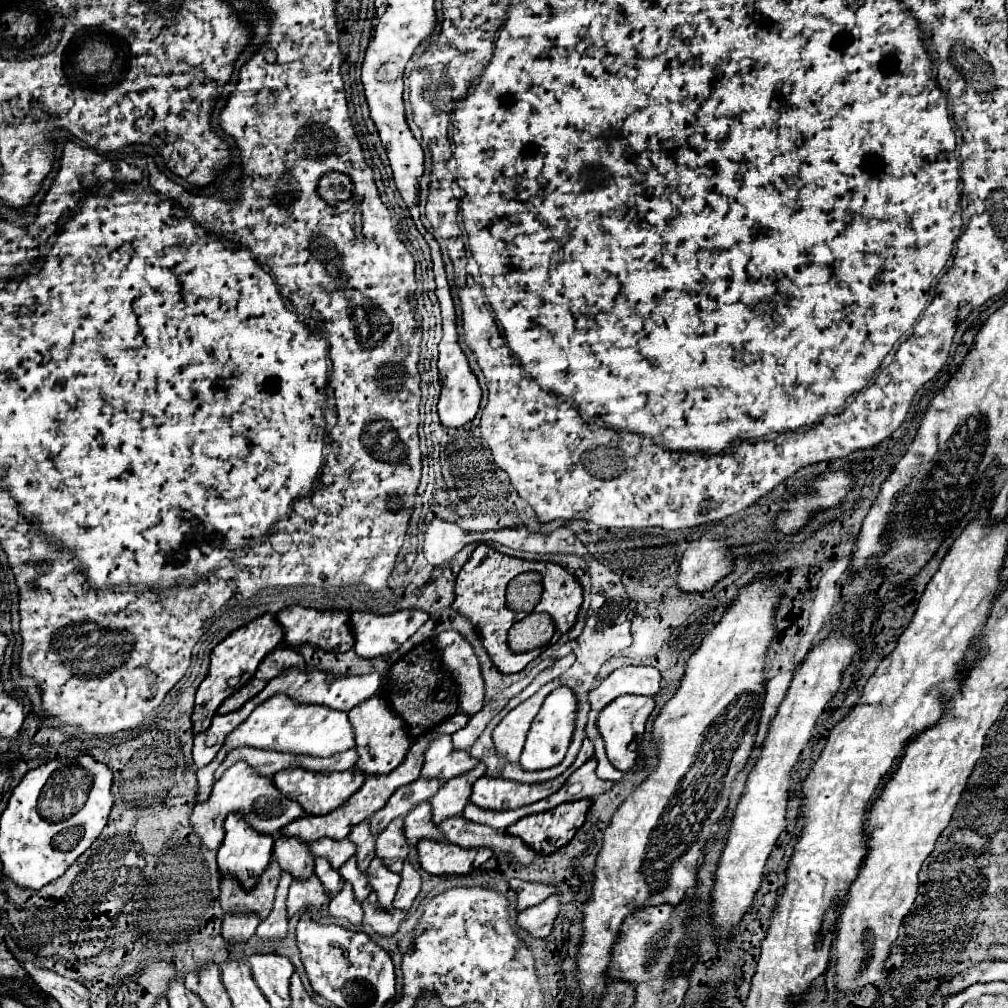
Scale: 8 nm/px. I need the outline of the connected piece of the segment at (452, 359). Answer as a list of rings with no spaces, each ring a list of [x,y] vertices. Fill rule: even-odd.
[[[422,231],[424,239],[430,246],[432,252],[432,262],[434,262],[434,278],[436,282],[436,296],[440,304],[442,326],[444,326],[444,336],[438,344],[438,370],[440,370],[440,384],[442,384],[442,394],[440,394],[440,402],[438,402],[438,414],[440,420],[446,428],[454,426],[464,426],[470,420],[474,420],[478,408],[480,408],[480,400],[482,400],[482,392],[478,386],[476,376],[472,374],[470,366],[468,366],[468,358],[464,356],[464,352],[458,346],[458,332],[456,332],[456,312],[454,312],[454,302],[451,296],[451,288],[444,272],[444,262],[442,262],[442,254],[440,254],[440,246],[438,242],[432,238],[427,231]]]

